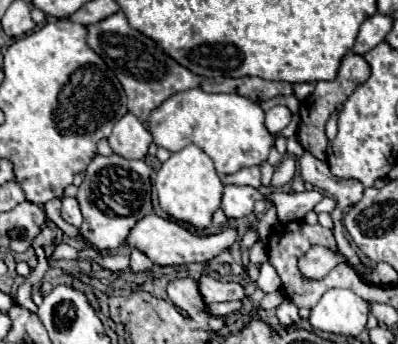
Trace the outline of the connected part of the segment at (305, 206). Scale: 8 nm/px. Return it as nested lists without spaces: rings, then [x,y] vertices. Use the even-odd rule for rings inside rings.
[[[318,189],[304,191],[304,193],[284,193],[280,191],[280,221],[302,221],[308,211],[320,203],[324,195]]]

